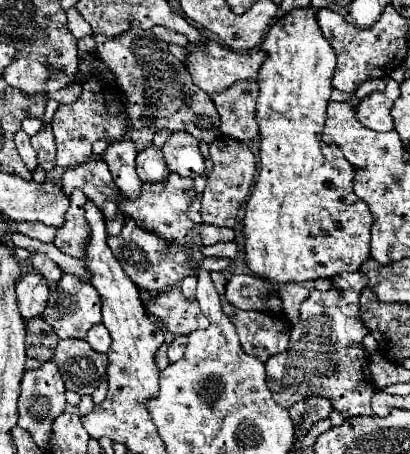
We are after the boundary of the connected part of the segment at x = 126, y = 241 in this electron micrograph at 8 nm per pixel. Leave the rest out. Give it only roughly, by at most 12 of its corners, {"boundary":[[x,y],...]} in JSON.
{"boundary":[[132,219],[108,247],[124,273],[164,293],[194,273],[186,247]]}

